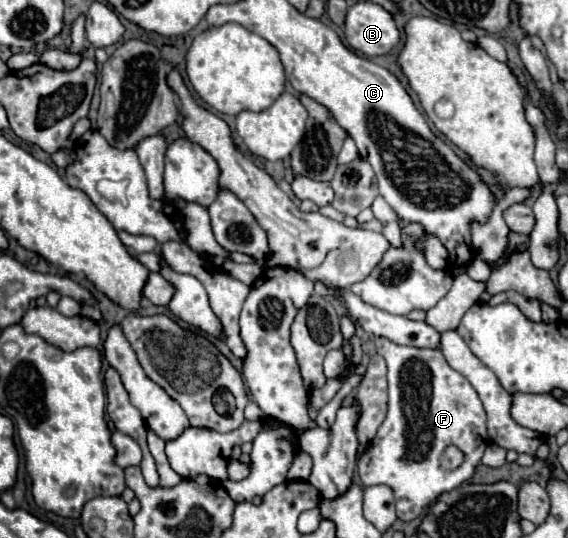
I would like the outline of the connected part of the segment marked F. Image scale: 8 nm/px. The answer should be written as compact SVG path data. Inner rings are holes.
M384 337L376 339L376 351L380 357L388 363L388 415L384 423L380 425L376 437L368 445L368 449L358 459L358 475L364 487L370 485L388 485L394 491L396 497L396 515L402 521L416 519L424 507L432 505L440 493L452 491L460 487L466 479L472 477L476 465L482 459L482 453L488 443L486 433L486 413L482 407L482 401L478 399L478 393L468 383L464 375L454 371L444 355L438 349L416 349L416 347L404 347L396 345ZM448 445L458 447L464 453L464 461L448 471L442 469L440 457Z

